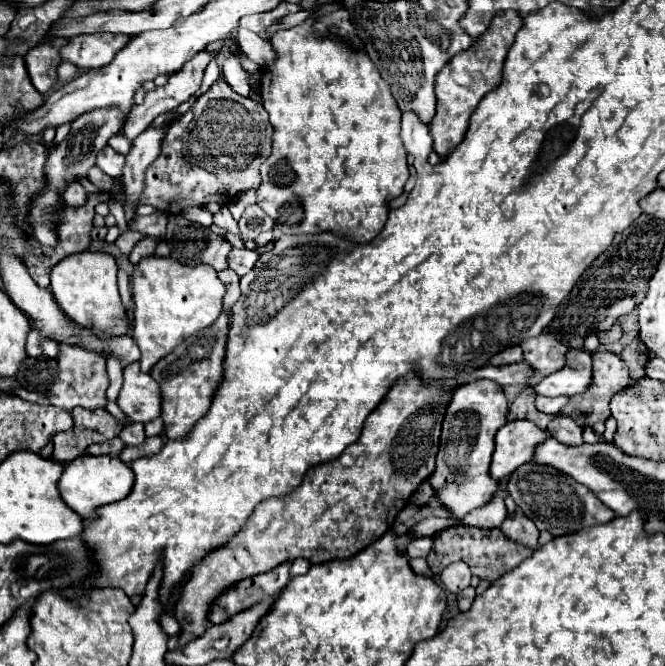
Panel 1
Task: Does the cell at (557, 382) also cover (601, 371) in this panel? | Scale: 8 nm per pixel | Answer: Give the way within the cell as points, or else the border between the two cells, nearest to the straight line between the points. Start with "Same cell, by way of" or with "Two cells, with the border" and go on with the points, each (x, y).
Two cells, with the border (569, 397), (579, 395), (580, 393), (583, 393), (588, 387), (590, 387), (592, 380), (593, 354)

